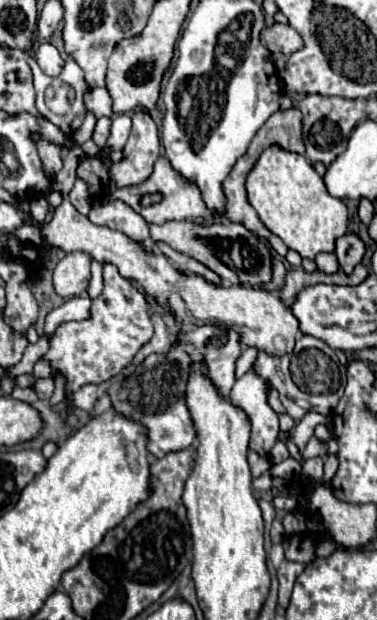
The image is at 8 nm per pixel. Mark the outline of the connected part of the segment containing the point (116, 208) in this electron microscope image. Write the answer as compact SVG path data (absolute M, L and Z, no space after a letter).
M120 200L110 202L106 206L92 208L88 218L90 218L90 222L94 222L98 226L108 226L112 230L120 230L136 242L148 242L148 238L150 238L148 224L144 222L144 218L140 218L140 214L136 214L130 206L124 206L124 202L120 202Z

